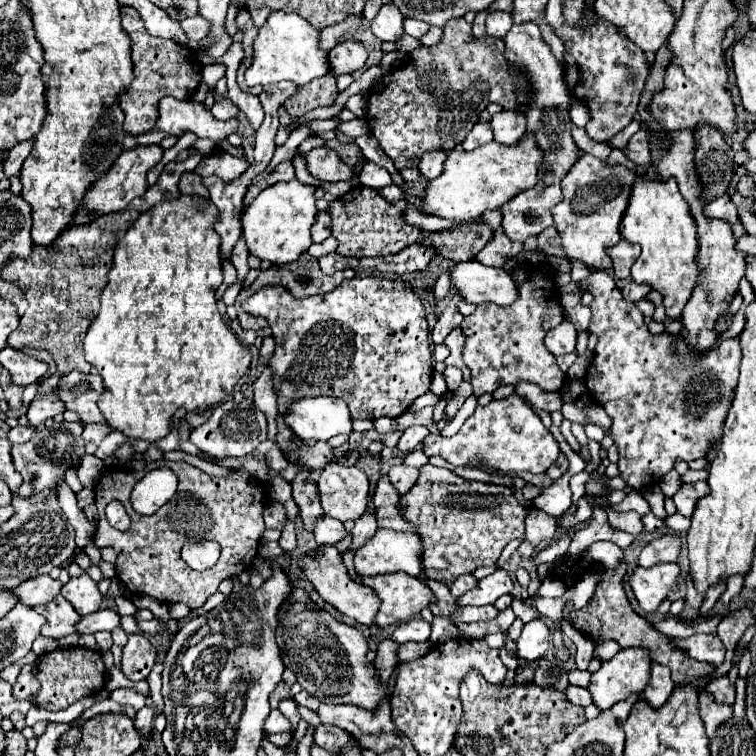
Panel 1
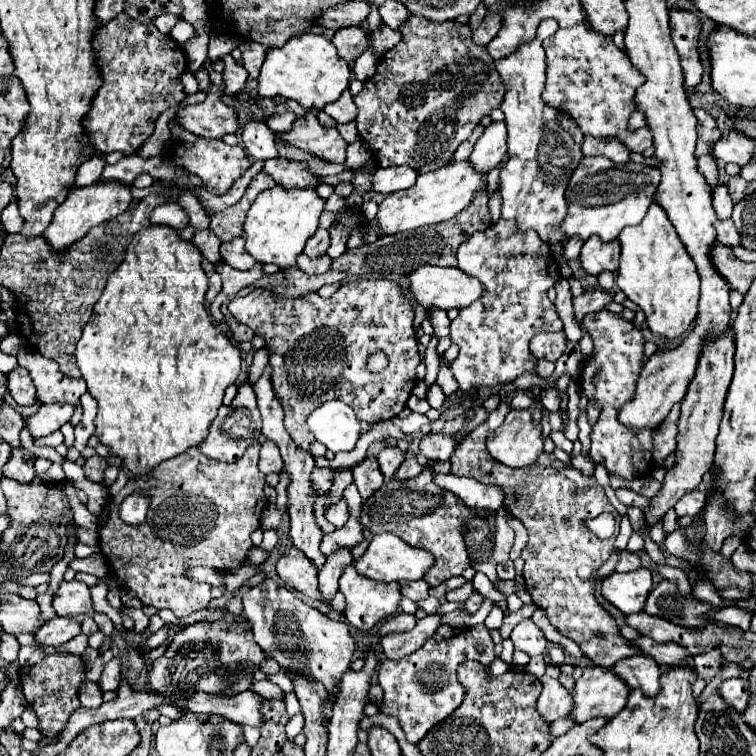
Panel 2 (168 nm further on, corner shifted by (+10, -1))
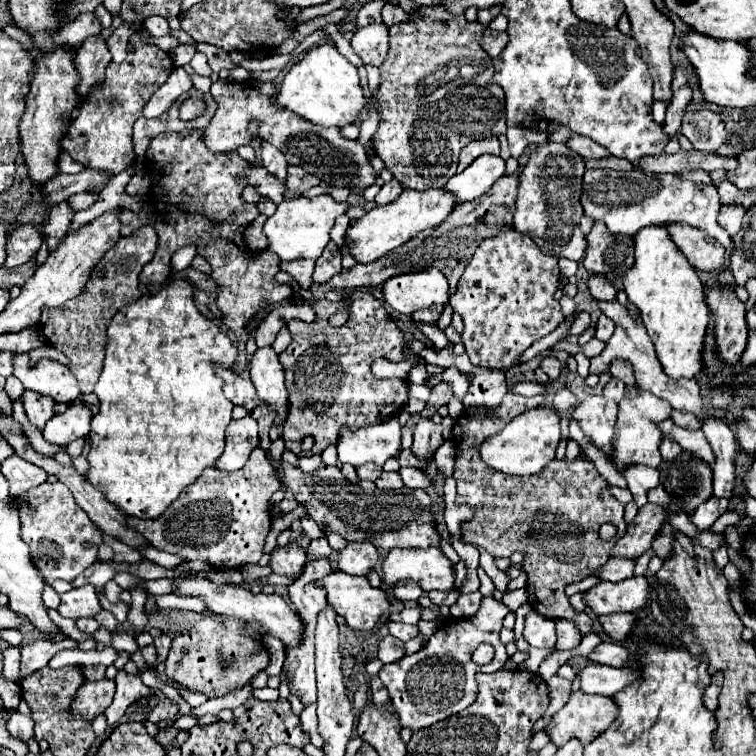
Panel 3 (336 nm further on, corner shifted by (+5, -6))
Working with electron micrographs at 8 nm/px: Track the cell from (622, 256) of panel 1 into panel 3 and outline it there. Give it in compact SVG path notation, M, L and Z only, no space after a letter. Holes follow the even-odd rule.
M595 223L587 235L583 265L593 273L625 273L635 263L635 243L629 235L609 235L605 223Z

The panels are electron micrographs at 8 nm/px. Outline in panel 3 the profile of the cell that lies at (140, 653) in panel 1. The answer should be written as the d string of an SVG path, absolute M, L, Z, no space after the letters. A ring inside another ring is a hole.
M85 681L77 689L77 701L71 705L71 717L83 717L87 721L95 721L97 715L105 713L111 705L115 693L115 681Z

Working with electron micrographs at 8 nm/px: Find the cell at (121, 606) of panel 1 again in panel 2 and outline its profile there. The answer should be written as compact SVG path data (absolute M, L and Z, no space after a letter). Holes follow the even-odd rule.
M122 606L122 608L120 608L120 612L122 612L124 616L128 616L128 618L132 618L132 620L134 620L134 630L136 630L136 632L142 632L142 630L148 626L148 616L146 616L140 608Z

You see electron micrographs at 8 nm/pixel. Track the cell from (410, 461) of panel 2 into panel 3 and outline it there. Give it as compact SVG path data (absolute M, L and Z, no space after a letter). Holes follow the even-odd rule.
M419 419L413 427L413 453L421 459L433 455L437 447L443 443L441 427L435 425L431 419Z

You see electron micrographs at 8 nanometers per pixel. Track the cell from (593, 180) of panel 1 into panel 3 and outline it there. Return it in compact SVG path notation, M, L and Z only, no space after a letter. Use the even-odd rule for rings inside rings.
M589 169L583 175L583 195L581 205L585 215L593 221L601 219L607 223L607 229L615 233L635 235L639 229L649 225L665 225L673 221L685 221L693 227L707 231L717 239L727 253L731 253L733 243L727 231L719 227L717 213L721 207L717 189L713 185L697 185L693 181L683 181L675 175L645 175L641 171L613 171L613 169Z

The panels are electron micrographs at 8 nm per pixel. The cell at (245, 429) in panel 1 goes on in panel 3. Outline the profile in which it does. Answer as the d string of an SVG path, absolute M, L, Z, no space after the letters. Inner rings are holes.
M253 417L233 419L227 427L227 443L223 455L217 459L217 469L221 471L237 471L241 469L251 451L259 445L257 421Z

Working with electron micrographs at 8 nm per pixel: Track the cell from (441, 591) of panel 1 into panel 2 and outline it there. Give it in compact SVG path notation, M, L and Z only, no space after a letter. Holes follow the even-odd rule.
M412 580L412 582L400 582L400 590L406 598L414 600L414 602L420 602L420 600L426 600L430 594L430 586L424 582L424 580Z

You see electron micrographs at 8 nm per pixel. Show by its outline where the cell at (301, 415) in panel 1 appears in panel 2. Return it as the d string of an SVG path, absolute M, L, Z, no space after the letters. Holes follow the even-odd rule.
M328 400L312 410L312 414L306 418L306 424L312 436L332 452L352 450L360 438L356 414L340 400Z

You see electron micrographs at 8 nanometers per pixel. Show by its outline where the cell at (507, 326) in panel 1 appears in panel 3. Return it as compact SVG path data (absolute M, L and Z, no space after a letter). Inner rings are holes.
M505 229L477 247L457 293L449 299L465 321L461 341L475 367L511 369L527 347L565 321L561 305L555 301L559 277L557 257L545 255L529 235L515 229Z

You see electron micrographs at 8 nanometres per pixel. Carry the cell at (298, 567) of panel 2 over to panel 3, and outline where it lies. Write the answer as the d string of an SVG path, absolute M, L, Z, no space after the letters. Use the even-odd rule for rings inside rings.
M289 543L285 547L273 549L269 567L277 575L299 575L303 571L303 563L305 563L305 551L299 545Z

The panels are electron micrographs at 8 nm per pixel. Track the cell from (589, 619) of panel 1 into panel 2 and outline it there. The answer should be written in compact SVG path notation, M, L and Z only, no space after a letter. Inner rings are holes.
M502 402L486 422L482 422L462 440L450 458L452 474L470 476L482 484L498 484L504 488L504 508L528 530L528 544L522 550L522 558L526 562L526 590L546 612L550 624L560 634L572 638L596 666L612 668L620 658L640 654L640 650L636 650L636 646L632 646L632 642L620 634L616 620L600 606L594 596L596 572L614 550L621 516L608 502L604 490L594 478L584 476L576 468L564 466L554 454L542 454L528 468L508 468L490 458L488 450L482 446L486 446L486 438L500 426L508 410L510 408ZM602 512L610 512L616 518L616 532L608 540L600 540L594 532L582 526L582 520L596 518ZM562 518L568 518L568 524L564 524Z

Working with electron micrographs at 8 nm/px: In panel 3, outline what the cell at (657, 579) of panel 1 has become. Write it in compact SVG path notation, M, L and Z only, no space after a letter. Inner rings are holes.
M629 577L621 583L601 581L583 593L583 601L595 615L631 613L647 603L649 583L645 577Z

